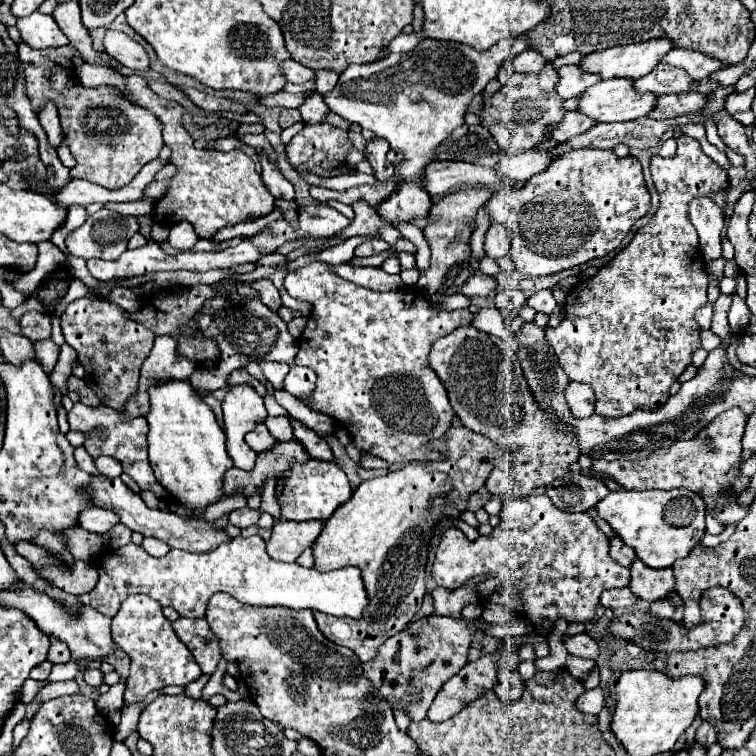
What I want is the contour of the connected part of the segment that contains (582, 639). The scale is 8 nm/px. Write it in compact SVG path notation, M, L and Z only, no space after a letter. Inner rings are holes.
M579 633L579 635L563 635L563 645L567 647L567 651L575 657L583 657L583 659L599 659L599 645L595 639L591 639L587 633Z

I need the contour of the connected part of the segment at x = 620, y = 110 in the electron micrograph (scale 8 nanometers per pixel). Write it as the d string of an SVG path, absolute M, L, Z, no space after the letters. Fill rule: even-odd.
M607 79L599 81L581 95L579 111L587 117L607 121L633 121L645 117L657 105L655 93L637 93L635 81L629 79Z

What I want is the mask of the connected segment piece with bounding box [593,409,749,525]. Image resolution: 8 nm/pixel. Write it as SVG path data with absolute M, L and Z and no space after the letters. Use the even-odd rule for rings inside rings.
M729 409L715 417L705 429L699 431L697 437L689 441L677 441L671 447L663 447L653 451L645 459L635 461L593 461L593 471L601 471L621 483L625 489L675 489L685 487L703 495L707 509L715 513L715 517L723 523L739 523L747 509L735 505L735 497L747 487L749 479L739 475L739 457L741 457L741 437L745 431L747 415L741 409ZM731 487L733 493L725 495L725 489Z

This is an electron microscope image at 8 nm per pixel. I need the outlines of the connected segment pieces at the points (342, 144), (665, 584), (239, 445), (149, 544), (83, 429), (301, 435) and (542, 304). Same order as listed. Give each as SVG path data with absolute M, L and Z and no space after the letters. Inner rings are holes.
M321 123L321 125L305 125L303 131L299 131L289 141L287 159L289 159L291 165L297 165L297 163L307 165L307 169L315 175L331 177L341 167L353 167L357 161L363 159L363 155L351 145L351 141L347 137L347 131L343 131L339 127L333 127L329 123Z
M633 561L631 569L631 581L629 589L645 599L645 601L657 601L665 599L667 593L675 587L675 577L671 569L649 569L647 565L641 565L641 561Z
M233 385L223 399L223 429L227 437L227 453L233 465L251 471L257 453L245 443L245 435L267 417L263 397L251 385Z
M143 539L143 547L147 549L147 553L149 555L155 555L155 557L161 557L161 555L167 555L169 553L169 545L167 543L163 543L163 541L159 541L159 539Z
M77 401L73 405L73 409L67 413L69 415L69 425L71 431L79 431L85 435L85 449L87 453L95 459L99 455L109 455L113 459L117 459L123 465L123 473L127 473L137 485L139 489L149 489L153 491L159 499L169 499L169 493L161 487L161 483L155 479L153 469L149 465L149 461L145 459L145 447L147 447L147 421L145 417L131 417L131 419L123 419L121 411L109 409L105 405L97 405L97 407L89 407L83 405L81 401ZM99 429L105 431L105 435L99 433Z
M293 421L293 435L295 435L295 439L299 439L305 445L305 449L311 453L313 459L319 459L319 461L335 459L331 447L325 443L325 439L321 439L317 433L307 429L301 421Z
M543 289L543 291L537 291L535 295L531 295L531 297L527 299L527 305L533 307L537 313L551 315L553 309L555 309L555 299L553 299L553 295L551 295L547 289Z

